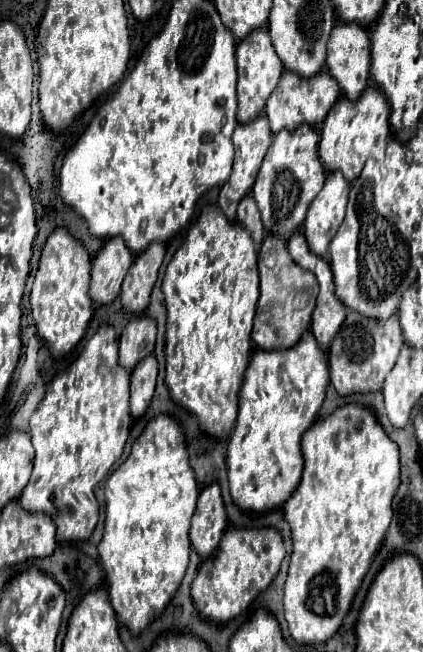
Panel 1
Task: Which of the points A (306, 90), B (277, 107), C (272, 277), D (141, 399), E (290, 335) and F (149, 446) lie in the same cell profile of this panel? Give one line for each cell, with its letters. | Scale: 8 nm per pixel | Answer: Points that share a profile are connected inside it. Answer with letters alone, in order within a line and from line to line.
A B
C E
D
F

